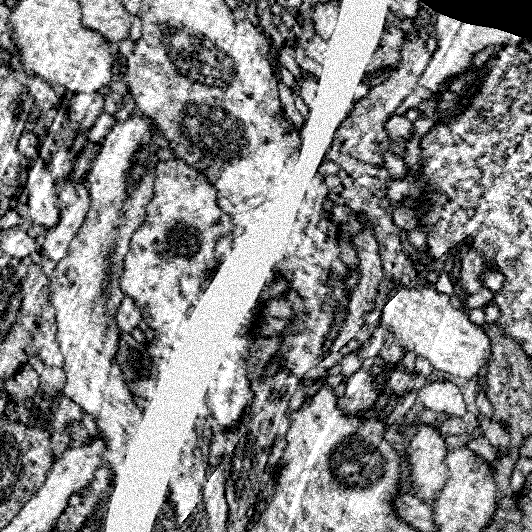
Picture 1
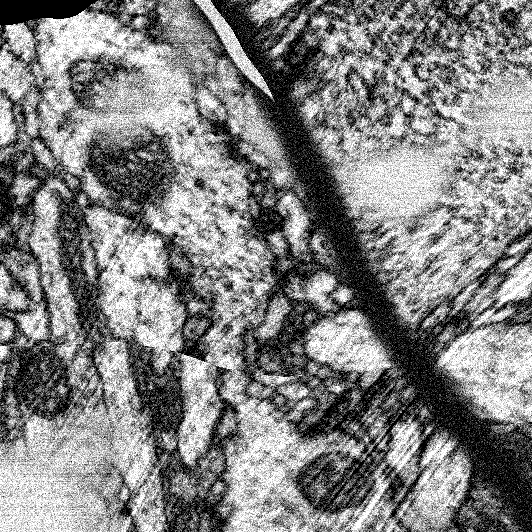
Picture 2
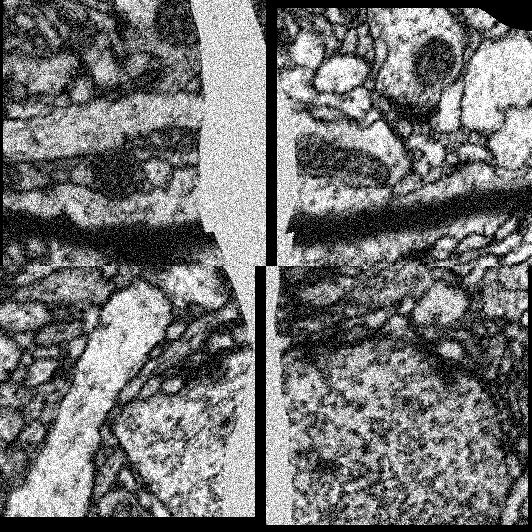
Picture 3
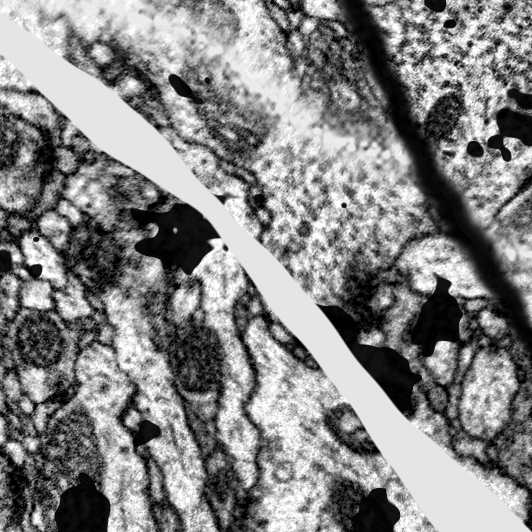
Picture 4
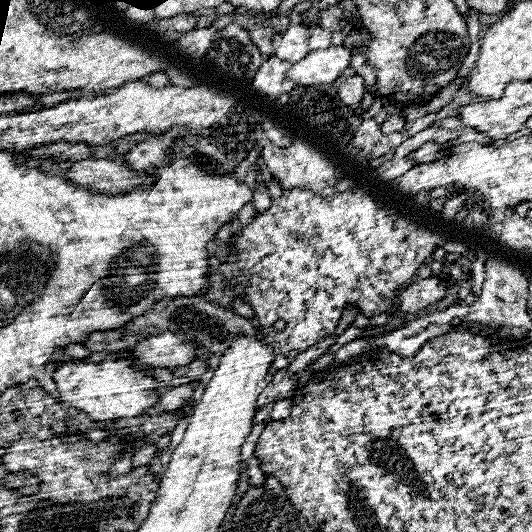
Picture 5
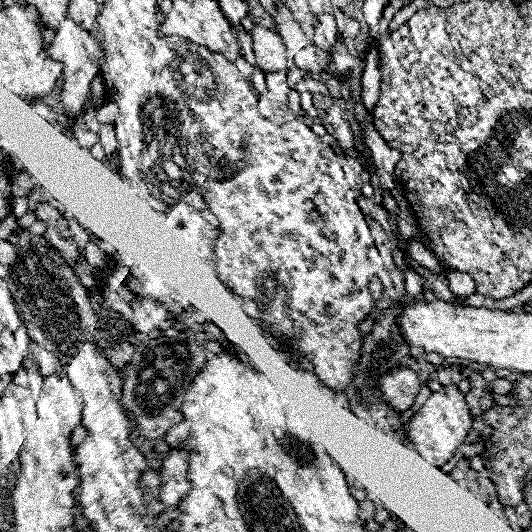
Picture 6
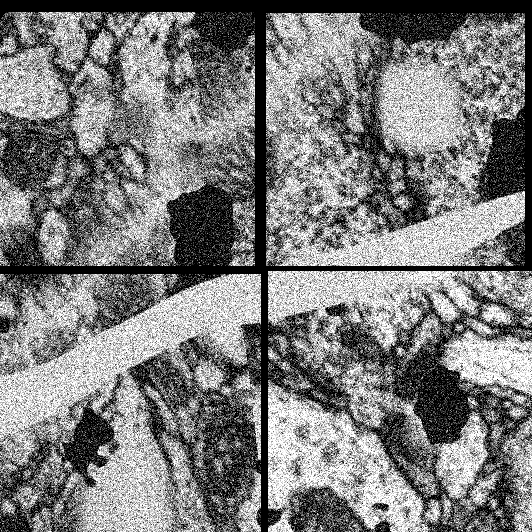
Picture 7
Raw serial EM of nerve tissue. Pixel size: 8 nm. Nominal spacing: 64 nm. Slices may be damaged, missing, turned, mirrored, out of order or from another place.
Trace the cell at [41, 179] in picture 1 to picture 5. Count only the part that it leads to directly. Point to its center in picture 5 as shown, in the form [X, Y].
[321, 68]

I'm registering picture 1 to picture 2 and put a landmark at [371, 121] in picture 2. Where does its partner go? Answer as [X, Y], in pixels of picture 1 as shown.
[525, 146]

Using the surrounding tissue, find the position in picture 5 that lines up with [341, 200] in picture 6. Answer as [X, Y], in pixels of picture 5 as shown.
[352, 298]

